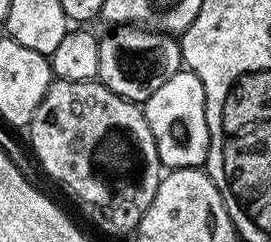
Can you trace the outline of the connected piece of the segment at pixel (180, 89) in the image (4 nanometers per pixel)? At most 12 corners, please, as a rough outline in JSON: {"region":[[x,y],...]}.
{"region":[[171,75],[143,102],[166,170],[204,166],[203,83]]}

